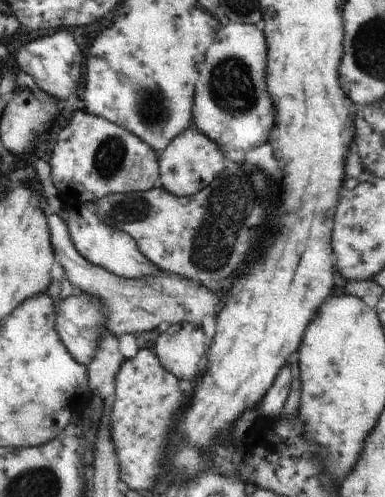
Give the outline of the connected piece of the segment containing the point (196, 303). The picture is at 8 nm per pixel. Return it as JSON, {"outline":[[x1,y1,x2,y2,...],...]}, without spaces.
{"outline":[[47,214,46,219,56,262,63,267,66,278,74,288,102,301,102,307,106,309,106,328,117,339,124,334,138,335,176,323,190,323,194,327,201,327,202,319,206,315,218,312,222,304,222,299,218,297,220,292,212,291,208,285,192,285,186,279,167,275,167,272,144,279,118,277,111,271,86,261,84,256,76,251,66,223,59,215]]}

